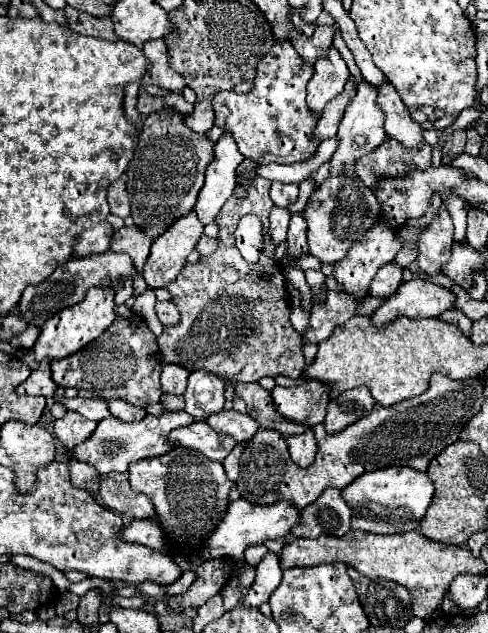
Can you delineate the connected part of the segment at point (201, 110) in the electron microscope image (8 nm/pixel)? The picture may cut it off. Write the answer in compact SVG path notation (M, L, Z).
M198 101L194 111L184 117L184 125L194 133L208 133L214 125L214 111L210 101Z

